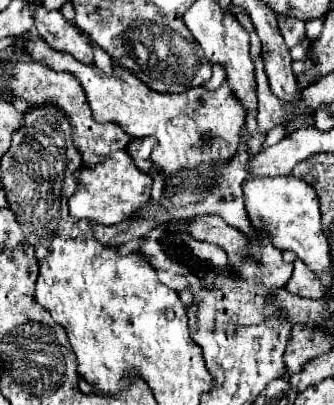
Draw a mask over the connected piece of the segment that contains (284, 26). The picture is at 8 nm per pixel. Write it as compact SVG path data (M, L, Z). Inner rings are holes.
M280 17L278 21L280 21L278 23L280 33L282 33L288 49L292 49L296 43L300 43L304 39L304 21L288 19L288 17Z

